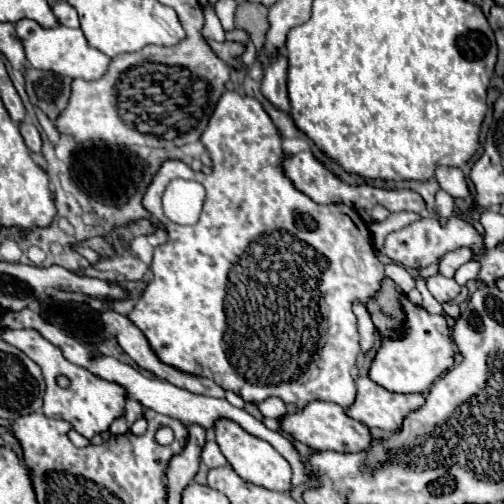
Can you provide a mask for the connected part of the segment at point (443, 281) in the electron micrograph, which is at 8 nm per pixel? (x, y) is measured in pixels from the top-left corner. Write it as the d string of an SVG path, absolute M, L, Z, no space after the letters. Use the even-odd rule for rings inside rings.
M436 274L436 276L428 278L428 290L438 302L446 302L446 300L452 300L458 296L460 286L452 278Z

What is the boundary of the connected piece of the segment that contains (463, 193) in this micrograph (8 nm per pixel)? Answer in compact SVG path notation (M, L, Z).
M438 166L436 168L436 180L440 184L442 190L446 190L450 196L454 198L466 198L470 194L464 174L460 168L452 168L452 166Z

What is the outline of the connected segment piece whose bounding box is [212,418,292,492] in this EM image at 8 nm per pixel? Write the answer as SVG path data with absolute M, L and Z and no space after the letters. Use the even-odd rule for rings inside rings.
M218 418L214 422L212 430L214 430L214 440L216 440L220 452L224 454L224 458L228 460L228 464L234 468L234 472L240 478L244 478L246 482L252 482L256 486L268 488L268 490L278 490L278 492L288 492L290 490L292 468L268 442L248 434L246 430L242 430L236 422L232 422L228 418Z

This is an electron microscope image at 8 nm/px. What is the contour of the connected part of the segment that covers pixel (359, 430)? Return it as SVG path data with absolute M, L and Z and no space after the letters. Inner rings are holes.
M310 402L302 410L288 412L278 422L282 426L282 432L290 434L294 440L300 440L302 444L306 444L306 446L310 446L314 450L356 452L356 450L368 448L368 444L372 440L372 436L368 434L368 428L362 422L348 418L344 414L344 408L342 406L336 406L332 402Z

